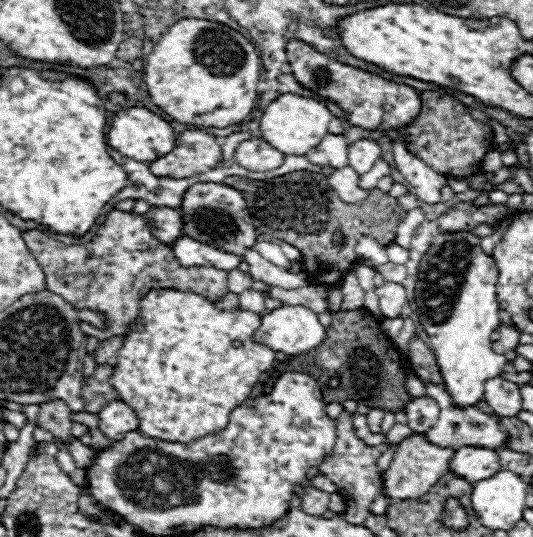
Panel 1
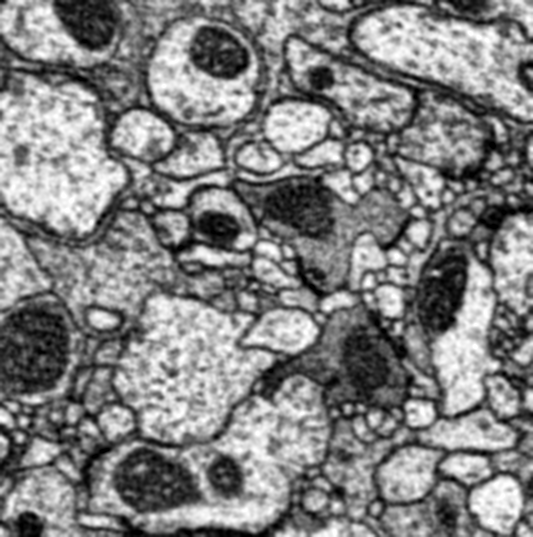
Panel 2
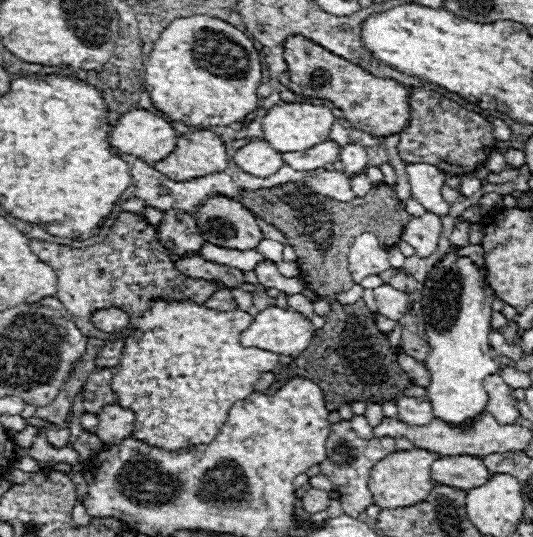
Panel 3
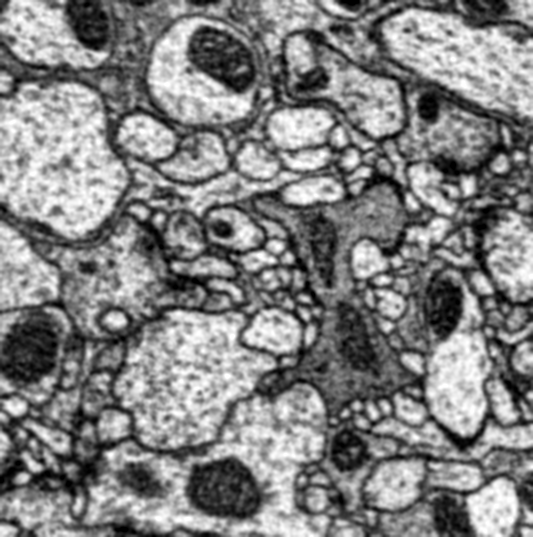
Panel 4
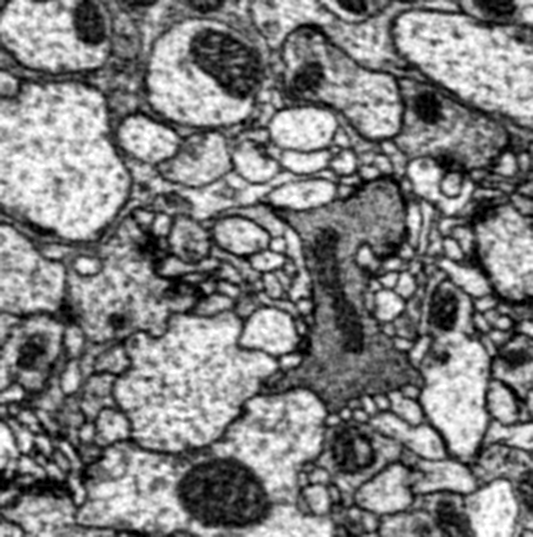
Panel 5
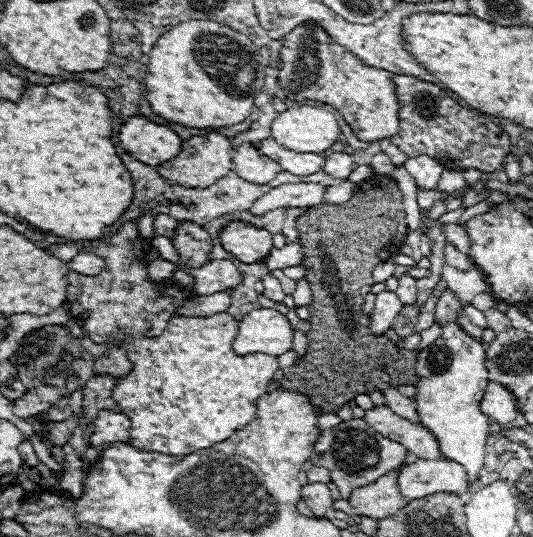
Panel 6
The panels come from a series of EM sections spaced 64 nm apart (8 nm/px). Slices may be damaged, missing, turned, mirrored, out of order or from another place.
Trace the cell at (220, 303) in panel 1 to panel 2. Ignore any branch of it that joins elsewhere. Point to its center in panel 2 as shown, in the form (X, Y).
(227, 301)

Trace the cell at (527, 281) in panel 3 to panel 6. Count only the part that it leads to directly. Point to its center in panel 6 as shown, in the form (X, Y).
(505, 244)

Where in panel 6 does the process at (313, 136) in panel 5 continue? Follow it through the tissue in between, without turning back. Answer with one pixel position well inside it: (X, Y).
(314, 129)

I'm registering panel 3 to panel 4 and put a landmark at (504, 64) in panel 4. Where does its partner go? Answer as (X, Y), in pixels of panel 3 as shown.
(504, 64)

